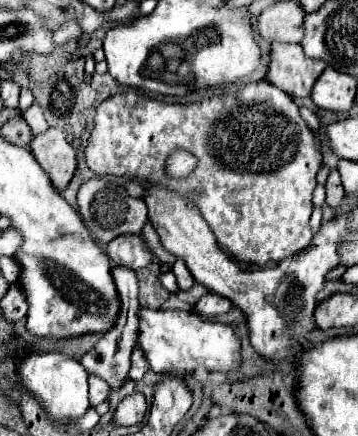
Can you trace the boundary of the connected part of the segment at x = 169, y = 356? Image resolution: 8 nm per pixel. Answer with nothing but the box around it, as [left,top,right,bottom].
[137,309,241,375]

